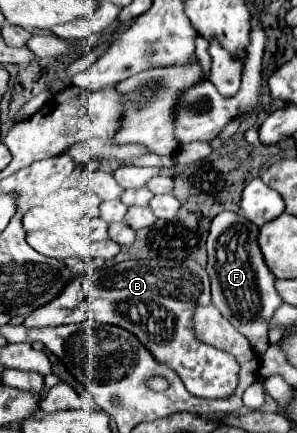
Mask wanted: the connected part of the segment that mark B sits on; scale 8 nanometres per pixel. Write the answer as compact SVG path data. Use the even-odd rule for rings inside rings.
M126 260L88 274L74 274L60 296L34 310L24 320L24 326L44 328L80 324L86 320L120 326L132 332L156 362L172 368L190 394L230 396L238 386L240 364L232 354L216 350L196 338L192 320L188 320L188 300L196 306L210 304L210 278L196 260Z

